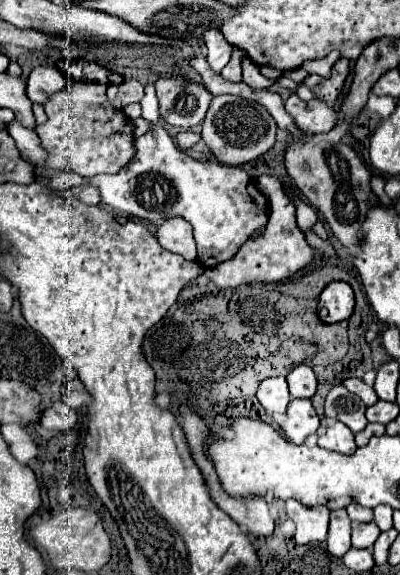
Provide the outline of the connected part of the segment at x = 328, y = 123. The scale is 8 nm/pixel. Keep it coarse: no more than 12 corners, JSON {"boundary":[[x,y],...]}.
{"boundary":[[286,99],[286,111],[308,133],[328,133],[338,113],[320,99]]}

